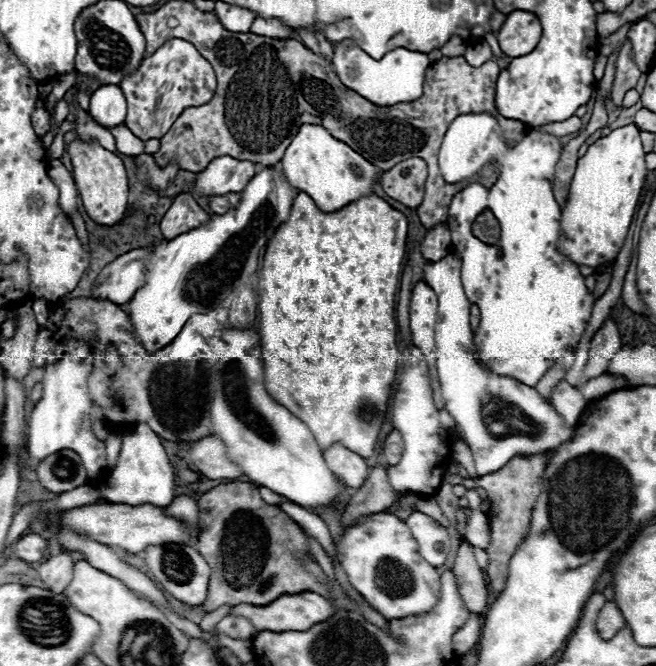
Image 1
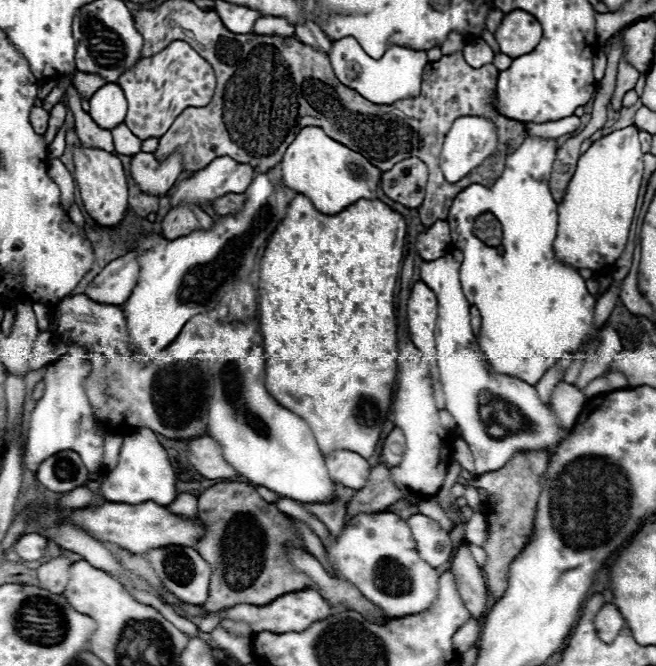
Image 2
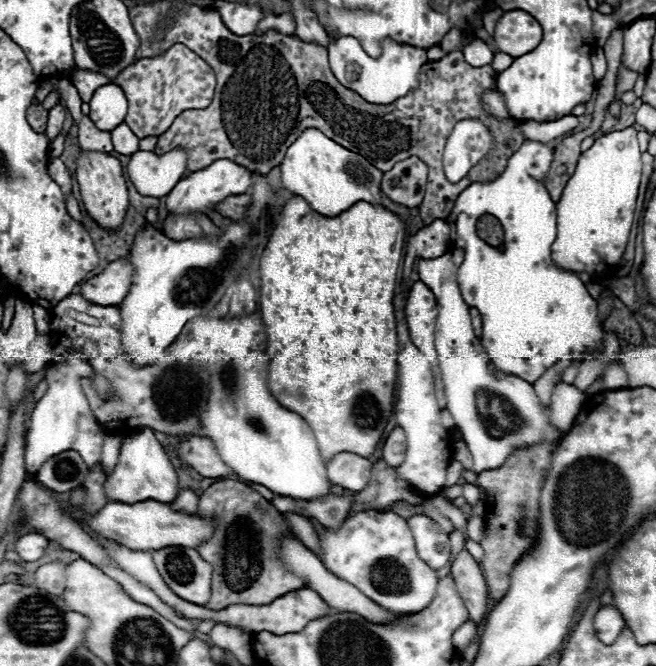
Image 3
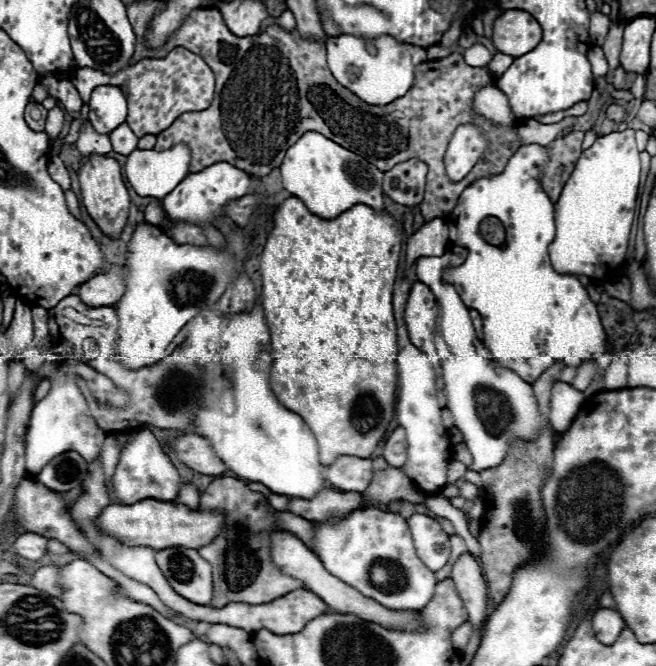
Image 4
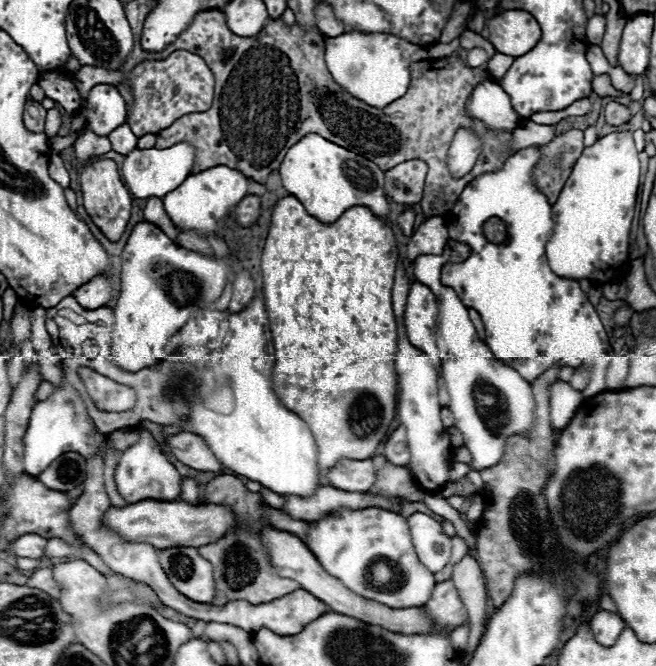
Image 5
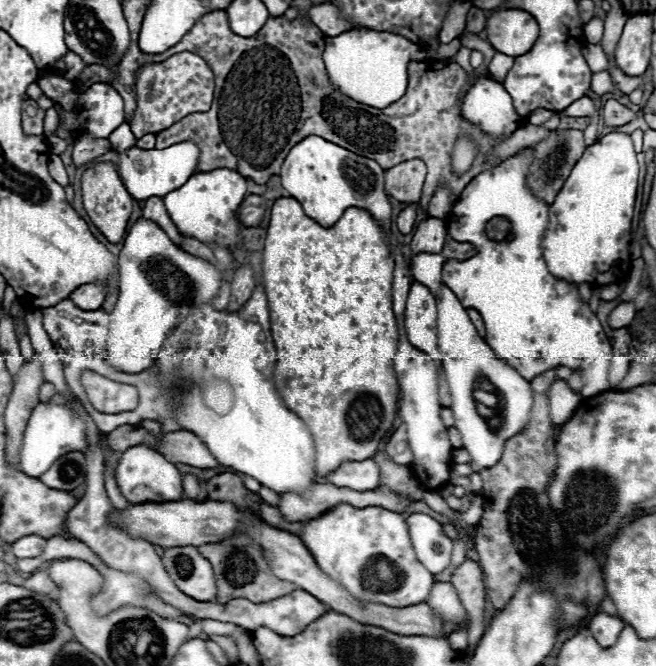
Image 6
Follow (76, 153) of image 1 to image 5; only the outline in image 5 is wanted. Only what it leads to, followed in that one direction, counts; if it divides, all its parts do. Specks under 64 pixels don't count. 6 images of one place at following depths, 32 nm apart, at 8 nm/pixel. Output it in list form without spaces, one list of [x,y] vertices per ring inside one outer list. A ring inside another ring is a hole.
[[[90,158],[86,162],[86,166],[80,172],[80,186],[82,186],[82,198],[84,198],[84,208],[88,210],[92,222],[112,240],[120,240],[126,222],[130,218],[130,206],[132,206],[132,198],[128,188],[124,186],[120,172],[118,172],[118,164],[114,160],[102,160],[102,158]]]

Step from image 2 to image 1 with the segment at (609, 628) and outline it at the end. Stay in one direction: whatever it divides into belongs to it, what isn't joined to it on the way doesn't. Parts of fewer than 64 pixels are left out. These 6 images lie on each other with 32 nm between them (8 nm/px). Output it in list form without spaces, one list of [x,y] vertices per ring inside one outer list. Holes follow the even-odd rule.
[[[606,602],[604,608],[600,610],[598,614],[598,620],[596,620],[596,626],[598,626],[598,632],[604,640],[610,640],[618,630],[622,630],[626,626],[618,606],[614,602]]]

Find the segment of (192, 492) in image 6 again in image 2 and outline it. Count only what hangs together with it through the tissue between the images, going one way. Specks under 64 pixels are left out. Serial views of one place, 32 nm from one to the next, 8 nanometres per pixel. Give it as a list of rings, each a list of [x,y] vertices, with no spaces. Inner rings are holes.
[[[184,492],[184,494],[180,494],[180,496],[168,506],[168,510],[170,510],[172,514],[176,514],[176,516],[182,516],[182,518],[188,518],[188,520],[196,520],[196,516],[198,516],[196,504],[198,504],[196,498],[194,498],[192,494]]]

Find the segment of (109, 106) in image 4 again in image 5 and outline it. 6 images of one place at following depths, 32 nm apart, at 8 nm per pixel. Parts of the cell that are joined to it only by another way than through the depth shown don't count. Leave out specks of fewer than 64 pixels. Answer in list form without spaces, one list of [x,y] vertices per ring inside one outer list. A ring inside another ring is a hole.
[[[94,86],[82,106],[86,108],[86,124],[98,136],[108,136],[126,122],[126,102],[116,86]]]

